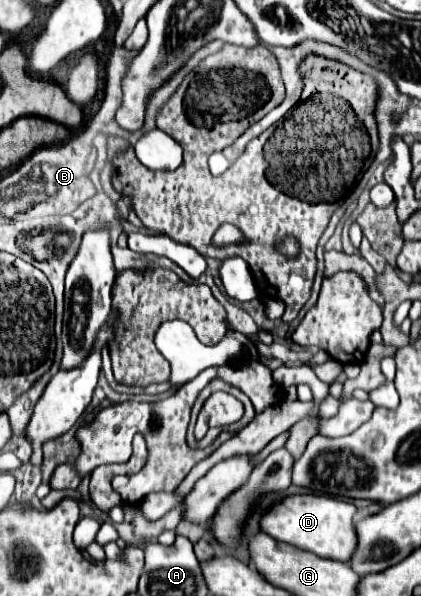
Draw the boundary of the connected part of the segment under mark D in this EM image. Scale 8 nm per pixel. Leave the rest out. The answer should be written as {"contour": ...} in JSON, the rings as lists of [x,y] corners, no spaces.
{"contour":[[[293,495],[273,505],[267,515],[261,517],[261,529],[277,541],[295,545],[325,559],[349,563],[359,543],[355,531],[355,513],[357,507],[341,499],[325,495]]]}

